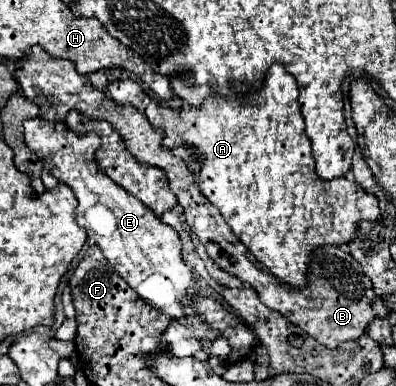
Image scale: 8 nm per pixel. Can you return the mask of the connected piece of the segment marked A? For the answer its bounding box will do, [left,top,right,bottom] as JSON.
[108,62,380,288]

